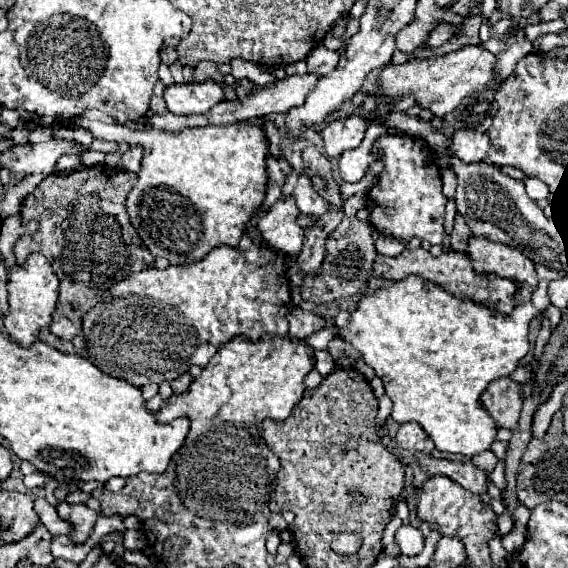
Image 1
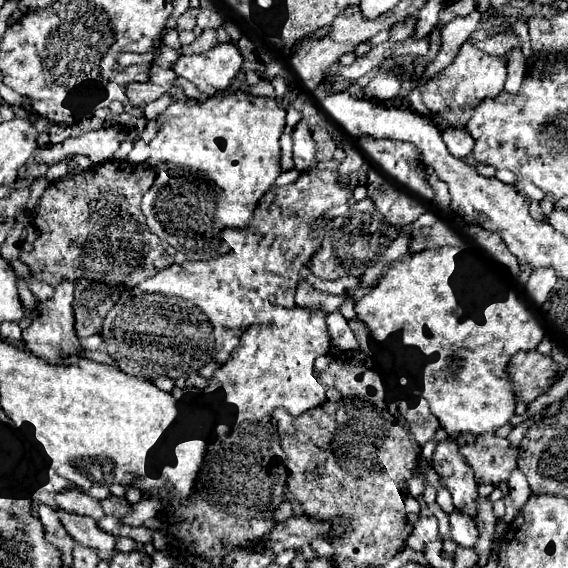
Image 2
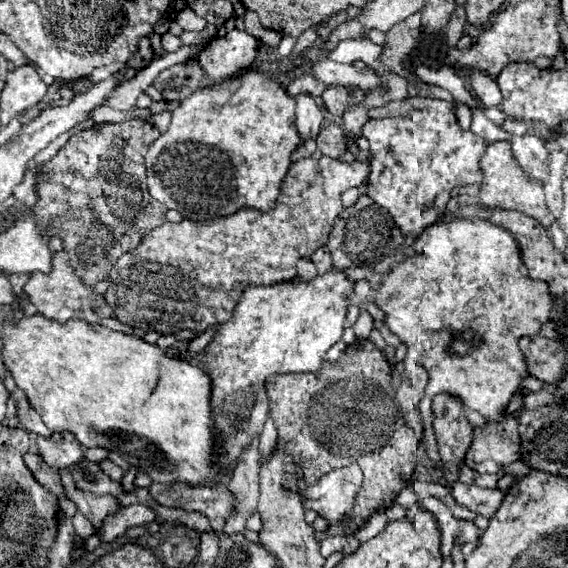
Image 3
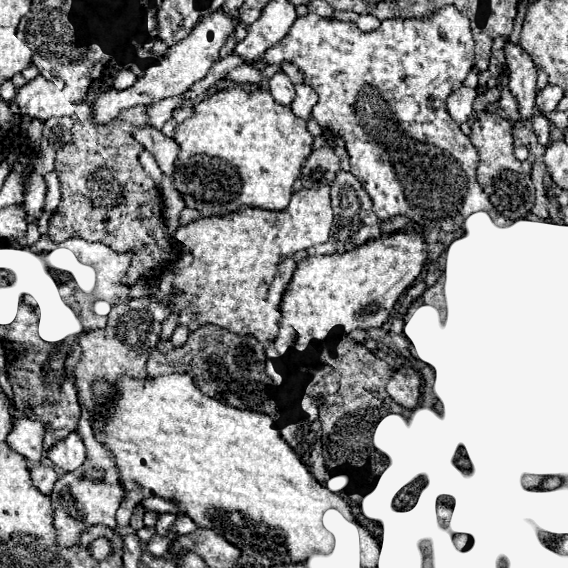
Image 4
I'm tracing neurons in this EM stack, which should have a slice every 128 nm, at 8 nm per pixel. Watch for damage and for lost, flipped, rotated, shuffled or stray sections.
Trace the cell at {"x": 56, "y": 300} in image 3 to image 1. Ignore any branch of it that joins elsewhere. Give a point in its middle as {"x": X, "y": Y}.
{"x": 33, "y": 289}

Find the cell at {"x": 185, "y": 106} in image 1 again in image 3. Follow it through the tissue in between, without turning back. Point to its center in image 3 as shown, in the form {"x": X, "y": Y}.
{"x": 224, "y": 57}

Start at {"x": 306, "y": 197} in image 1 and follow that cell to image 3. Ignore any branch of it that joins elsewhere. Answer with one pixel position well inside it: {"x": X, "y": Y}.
{"x": 309, "y": 120}

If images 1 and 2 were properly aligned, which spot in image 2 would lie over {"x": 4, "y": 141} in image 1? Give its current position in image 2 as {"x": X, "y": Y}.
{"x": 17, "y": 144}

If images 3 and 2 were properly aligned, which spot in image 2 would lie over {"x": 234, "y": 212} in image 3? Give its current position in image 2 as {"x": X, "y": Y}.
{"x": 229, "y": 226}

